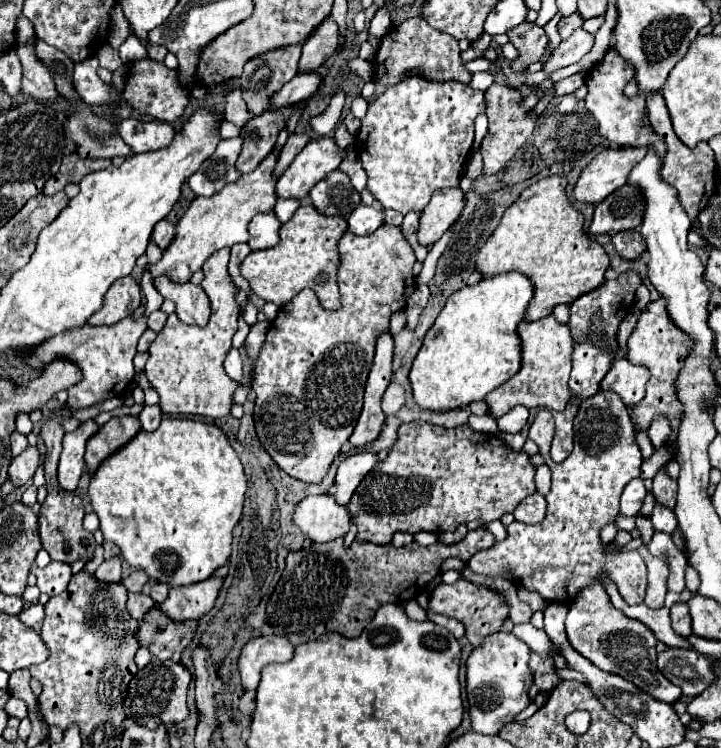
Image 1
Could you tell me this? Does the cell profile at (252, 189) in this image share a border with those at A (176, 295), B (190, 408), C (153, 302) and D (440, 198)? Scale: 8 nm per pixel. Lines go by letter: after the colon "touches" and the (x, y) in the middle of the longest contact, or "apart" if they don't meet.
A: touches (170, 279)
B: touches (212, 254)
C: touches (150, 273)
D: apart

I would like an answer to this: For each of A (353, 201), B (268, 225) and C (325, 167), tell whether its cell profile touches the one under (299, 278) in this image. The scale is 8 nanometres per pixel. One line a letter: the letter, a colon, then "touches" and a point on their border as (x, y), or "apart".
A: touches (322, 213)
B: touches (279, 234)
C: touches (292, 198)

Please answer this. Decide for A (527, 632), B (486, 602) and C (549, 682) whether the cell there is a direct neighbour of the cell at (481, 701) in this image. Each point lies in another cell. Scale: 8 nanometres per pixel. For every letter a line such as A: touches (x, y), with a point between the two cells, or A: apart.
A: touches (522, 640)
B: touches (487, 636)
C: touches (530, 668)

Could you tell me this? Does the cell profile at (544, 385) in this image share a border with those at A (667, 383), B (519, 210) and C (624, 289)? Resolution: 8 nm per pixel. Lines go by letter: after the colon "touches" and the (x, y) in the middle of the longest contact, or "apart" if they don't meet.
A: apart
B: touches (538, 319)
C: touches (570, 357)

